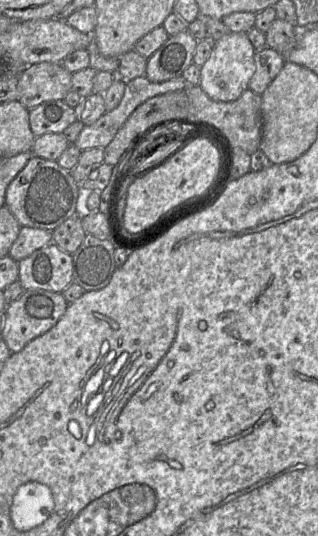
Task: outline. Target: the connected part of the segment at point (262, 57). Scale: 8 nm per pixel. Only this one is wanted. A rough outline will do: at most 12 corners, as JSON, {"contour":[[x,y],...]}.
{"contour":[[265,47],[255,52],[249,89],[261,95],[285,64]]}

